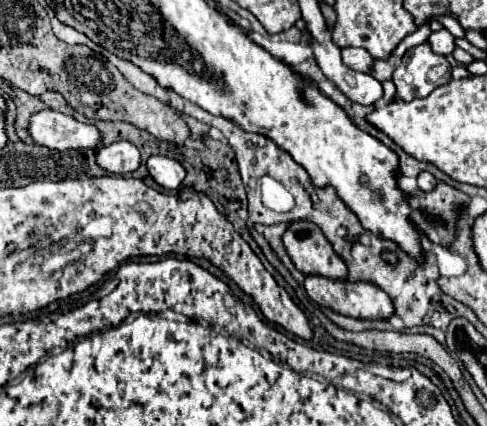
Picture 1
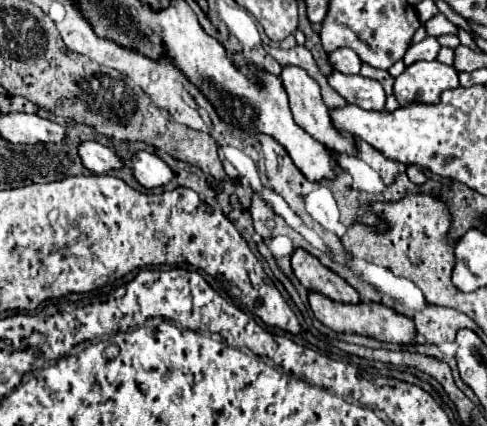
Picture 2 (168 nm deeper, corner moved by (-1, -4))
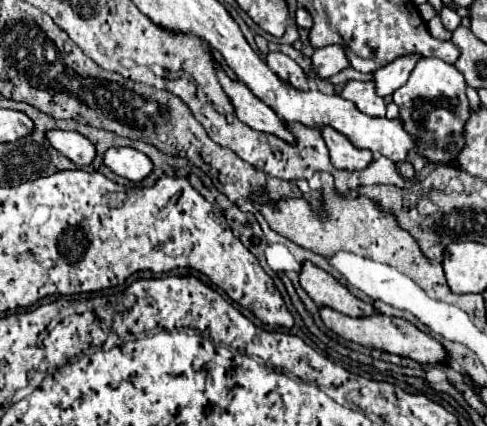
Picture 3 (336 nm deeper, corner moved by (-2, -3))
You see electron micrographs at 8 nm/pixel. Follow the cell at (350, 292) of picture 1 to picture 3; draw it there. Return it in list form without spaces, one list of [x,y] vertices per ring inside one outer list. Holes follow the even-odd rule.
[[[321,306],[319,314],[321,314],[323,324],[329,330],[333,330],[335,334],[339,334],[345,340],[351,340],[351,342],[357,342],[357,344],[363,344],[363,346],[369,346],[369,348],[399,354],[399,356],[411,358],[419,364],[437,364],[437,362],[443,362],[445,356],[447,356],[445,348],[431,334],[419,330],[417,326],[413,326],[411,322],[407,322],[403,318],[385,318],[377,312],[371,314],[371,316],[363,316],[363,318],[351,318],[351,316],[337,312],[337,310],[331,310],[327,306]]]

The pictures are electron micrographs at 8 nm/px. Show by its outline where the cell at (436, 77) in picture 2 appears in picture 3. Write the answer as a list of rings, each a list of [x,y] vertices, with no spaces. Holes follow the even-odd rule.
[[[421,58],[405,86],[393,92],[393,102],[401,110],[405,128],[417,136],[417,154],[429,162],[449,162],[461,150],[461,128],[469,118],[465,78],[453,64],[439,58]]]

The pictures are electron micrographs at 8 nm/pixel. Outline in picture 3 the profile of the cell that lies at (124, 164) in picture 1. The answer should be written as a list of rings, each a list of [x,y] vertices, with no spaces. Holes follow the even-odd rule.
[[[51,130],[47,132],[49,142],[53,148],[57,148],[63,156],[73,160],[77,166],[91,166],[95,160],[95,146],[79,132],[63,132],[63,130]]]

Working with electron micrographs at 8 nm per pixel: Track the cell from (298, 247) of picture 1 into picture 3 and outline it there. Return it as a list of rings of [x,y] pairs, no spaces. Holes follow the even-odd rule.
[[[303,262],[299,282],[317,306],[329,306],[347,316],[369,316],[375,312],[375,308],[369,302],[355,298],[347,290],[347,286],[337,282],[331,274],[327,274],[313,262]]]

